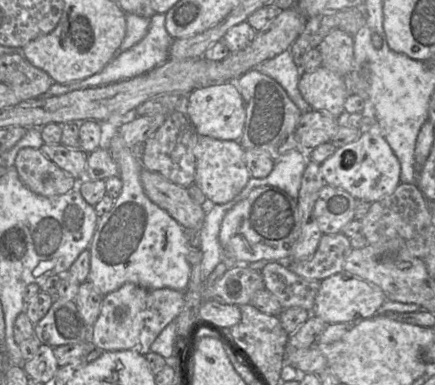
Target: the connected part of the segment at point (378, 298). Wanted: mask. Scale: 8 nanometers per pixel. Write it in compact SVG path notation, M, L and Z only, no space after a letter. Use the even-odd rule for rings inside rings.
M342 271L320 282L311 313L327 324L356 323L377 315L386 300L385 294L377 286Z

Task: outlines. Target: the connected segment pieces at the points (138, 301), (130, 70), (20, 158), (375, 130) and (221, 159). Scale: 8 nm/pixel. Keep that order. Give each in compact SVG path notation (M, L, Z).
M127 282L103 297L100 314L90 329L90 341L103 351L134 350L145 356L162 330L178 317L183 306L183 291L147 289Z
M155 13L150 18L147 34L139 43L122 52L120 55L115 56L102 71L91 77L67 84L53 83L47 95L58 96L76 90L114 84L144 74L169 59L169 48L173 40L165 28L165 14Z
M27 147L19 150L14 166L21 182L32 192L43 196L78 190L82 181L58 167L40 149Z
M376 118L368 132L363 133L356 141L337 148L332 156L320 164L320 170L325 184L343 189L355 199L369 203L391 195L400 184L399 160L384 139Z
M199 136L194 147L196 158L196 184L214 204L225 204L236 197L246 186L251 175L244 161L245 149L239 141L218 140Z

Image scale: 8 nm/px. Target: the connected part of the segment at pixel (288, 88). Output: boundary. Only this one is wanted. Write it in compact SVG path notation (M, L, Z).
M289 50L263 62L255 69L278 82L302 113L312 110L298 90L298 80L302 72L295 65Z

